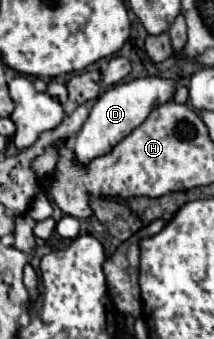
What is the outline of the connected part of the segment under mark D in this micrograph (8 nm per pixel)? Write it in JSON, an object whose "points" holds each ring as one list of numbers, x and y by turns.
{"points":[[138,78,108,88,94,104,86,124,82,126,82,130,74,140,72,146,74,160,82,166,88,166,94,158,108,154,124,136,128,136,138,124,142,124,158,104,172,100,174,86,176,84,172,80,164,80,164,78]]}

